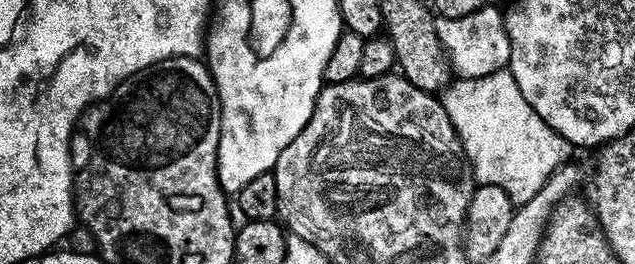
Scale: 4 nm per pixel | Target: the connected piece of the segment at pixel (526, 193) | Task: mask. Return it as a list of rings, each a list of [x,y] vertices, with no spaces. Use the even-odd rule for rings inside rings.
[[[475,80],[470,84],[452,81],[442,91],[441,101],[461,140],[463,151],[471,161],[476,183],[501,188],[509,195],[512,203],[522,204],[529,201],[573,153],[571,143],[564,140],[553,128],[549,128],[549,124],[545,124],[545,120],[541,120],[537,112],[533,112],[525,96],[511,88],[499,91],[495,80]],[[503,102],[507,106],[516,102],[519,110],[512,114],[507,110],[499,111]]]

